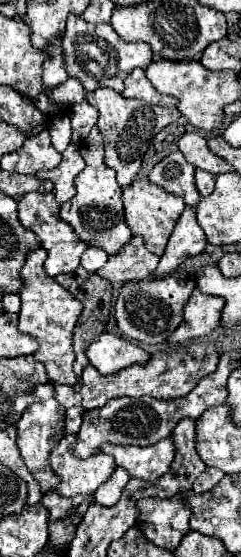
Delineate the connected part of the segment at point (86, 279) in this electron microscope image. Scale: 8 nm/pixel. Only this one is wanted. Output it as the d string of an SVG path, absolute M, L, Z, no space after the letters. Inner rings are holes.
M79 267L77 271L71 271L71 273L65 273L65 275L57 275L55 281L59 285L63 285L67 291L71 291L73 295L77 295L77 299L83 303L83 313L79 317L79 323L75 327L75 333L73 333L73 349L75 349L75 363L73 363L73 369L77 375L81 375L81 371L85 369L85 365L89 363L89 359L85 357L85 349L87 345L91 345L93 341L97 341L97 337L105 331L105 325L109 321L109 315L111 315L111 297L113 297L113 287L109 281L101 279L97 273L89 273L85 271L83 267Z

